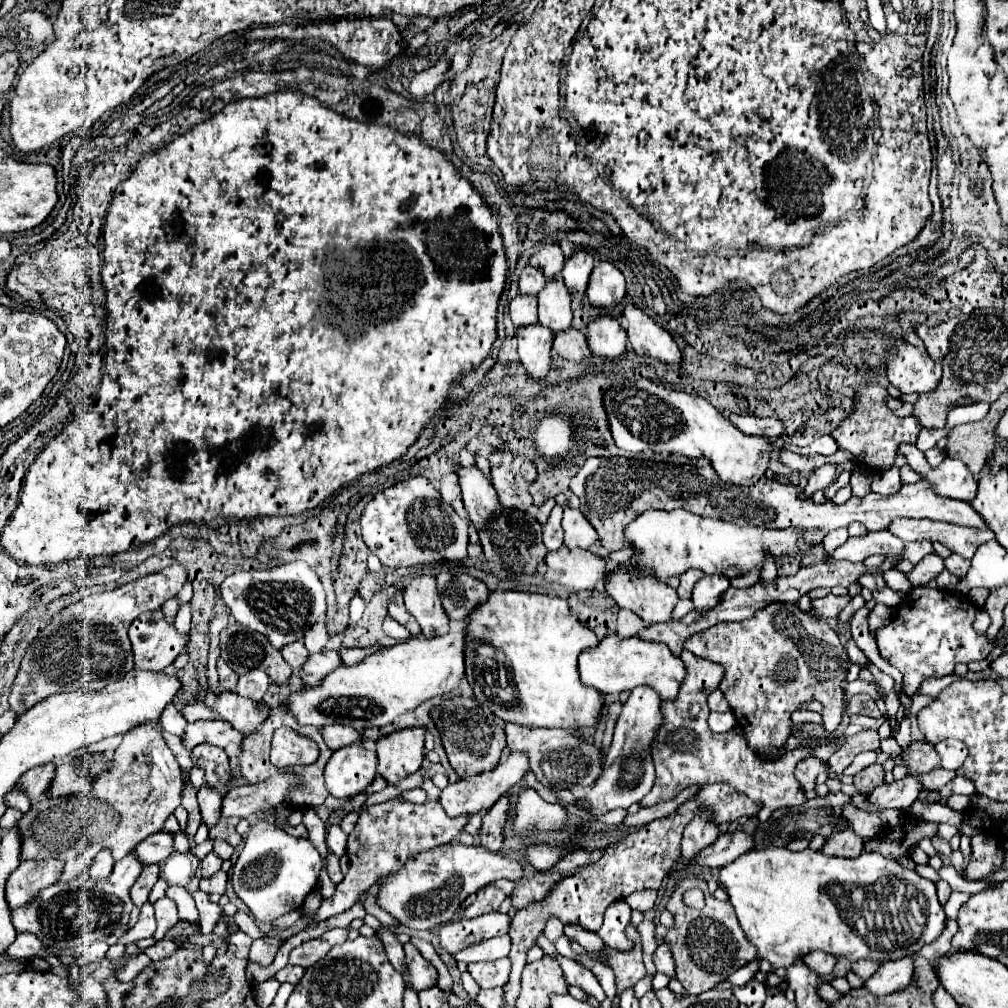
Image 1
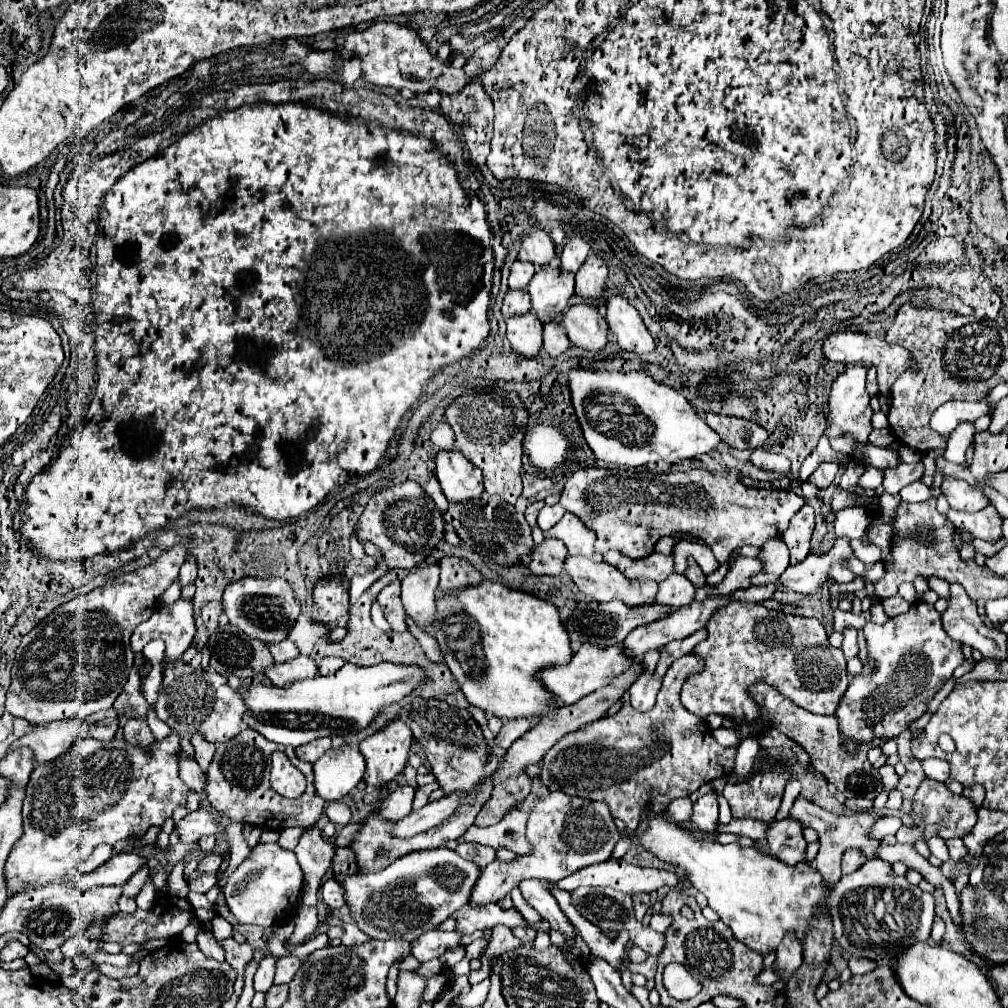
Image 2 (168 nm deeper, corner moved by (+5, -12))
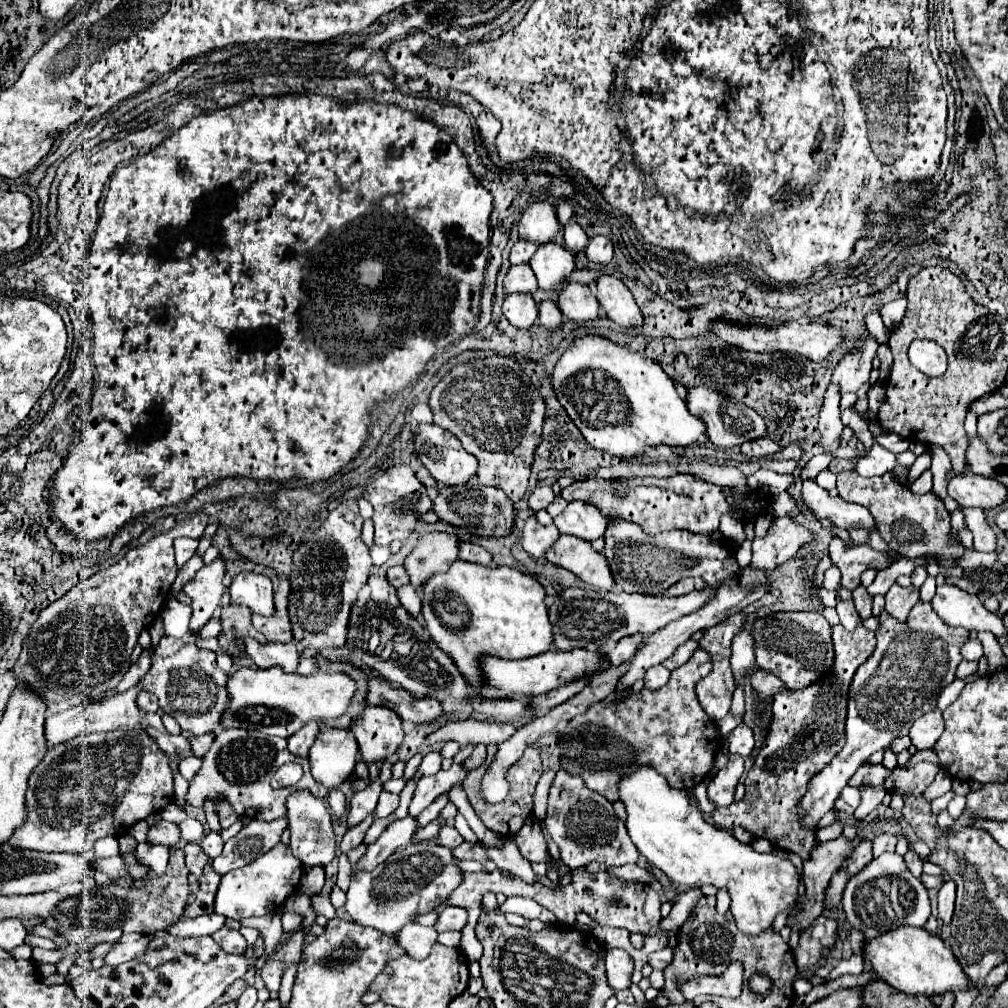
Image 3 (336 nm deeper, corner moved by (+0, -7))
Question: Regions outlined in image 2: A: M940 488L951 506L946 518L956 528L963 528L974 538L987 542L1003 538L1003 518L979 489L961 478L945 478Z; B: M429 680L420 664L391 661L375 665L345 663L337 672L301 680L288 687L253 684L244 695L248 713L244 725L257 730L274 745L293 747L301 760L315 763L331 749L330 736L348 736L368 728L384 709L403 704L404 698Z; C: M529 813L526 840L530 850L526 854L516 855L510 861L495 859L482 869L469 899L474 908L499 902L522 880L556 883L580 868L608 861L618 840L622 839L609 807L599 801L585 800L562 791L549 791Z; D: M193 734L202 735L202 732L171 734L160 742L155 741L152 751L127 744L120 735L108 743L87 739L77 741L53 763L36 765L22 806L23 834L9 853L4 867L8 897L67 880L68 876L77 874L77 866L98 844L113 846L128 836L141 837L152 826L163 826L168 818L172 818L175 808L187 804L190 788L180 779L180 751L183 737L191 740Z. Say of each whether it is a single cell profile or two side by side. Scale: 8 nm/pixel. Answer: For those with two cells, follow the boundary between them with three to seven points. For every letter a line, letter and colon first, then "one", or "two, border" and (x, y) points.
A: two, border (988, 501), (983, 507), (974, 512), (951, 509)
B: two, border (329, 737), (326, 736), (309, 741), (294, 748)
C: one
D: one

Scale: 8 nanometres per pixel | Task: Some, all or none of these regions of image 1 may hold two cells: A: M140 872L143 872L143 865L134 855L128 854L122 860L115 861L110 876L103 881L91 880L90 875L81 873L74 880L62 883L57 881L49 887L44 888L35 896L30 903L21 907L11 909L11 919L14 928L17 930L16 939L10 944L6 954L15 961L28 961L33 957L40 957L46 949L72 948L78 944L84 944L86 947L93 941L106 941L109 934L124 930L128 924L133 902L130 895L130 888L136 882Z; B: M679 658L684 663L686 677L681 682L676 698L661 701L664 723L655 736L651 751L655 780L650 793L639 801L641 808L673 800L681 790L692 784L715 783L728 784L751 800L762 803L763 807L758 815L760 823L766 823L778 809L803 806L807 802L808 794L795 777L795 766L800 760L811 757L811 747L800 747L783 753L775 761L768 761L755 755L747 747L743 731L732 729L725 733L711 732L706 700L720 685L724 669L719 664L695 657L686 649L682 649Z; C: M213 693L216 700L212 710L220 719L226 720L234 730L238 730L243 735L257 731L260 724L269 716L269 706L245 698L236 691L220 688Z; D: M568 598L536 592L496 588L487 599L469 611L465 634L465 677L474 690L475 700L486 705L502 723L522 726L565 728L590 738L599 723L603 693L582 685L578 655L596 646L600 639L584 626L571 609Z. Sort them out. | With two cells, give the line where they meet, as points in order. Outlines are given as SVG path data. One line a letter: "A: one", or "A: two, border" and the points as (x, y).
A: two, border (17, 933), (19, 931), (32, 932), (46, 948)
B: one
C: one
D: one

